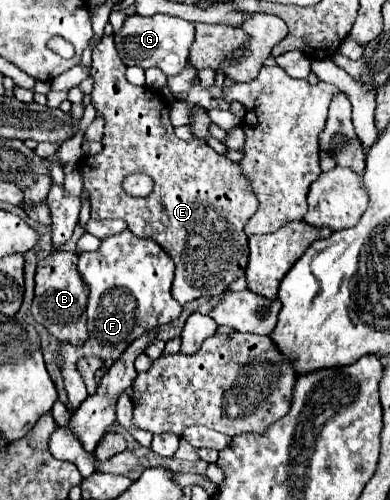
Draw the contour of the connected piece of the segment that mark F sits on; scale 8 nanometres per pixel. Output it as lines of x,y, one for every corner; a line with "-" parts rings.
130,230
114,234
102,240
96,252
86,252
80,256
78,270
84,282
90,286
88,296
88,332
90,338
82,346
70,346
62,342
62,376
72,408
82,404
88,396
84,382
76,370
76,362
84,356
98,356
104,362
116,360
128,348
130,342
140,338
144,332
158,328
158,324
168,324
176,320
182,306
172,298
170,286
174,278
172,258
152,240
138,238

